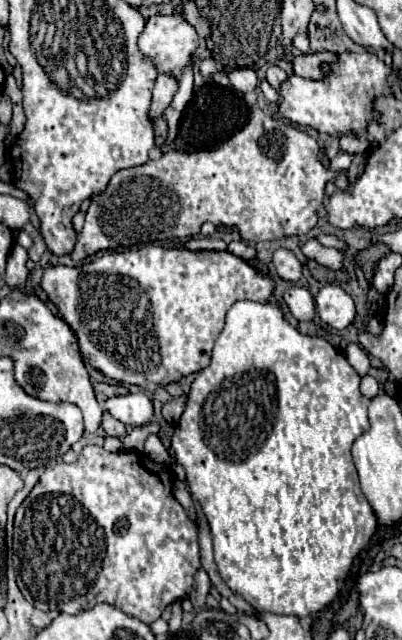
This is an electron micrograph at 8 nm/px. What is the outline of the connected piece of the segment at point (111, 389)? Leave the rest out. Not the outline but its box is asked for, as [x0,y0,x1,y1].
[94,384,128,404]

